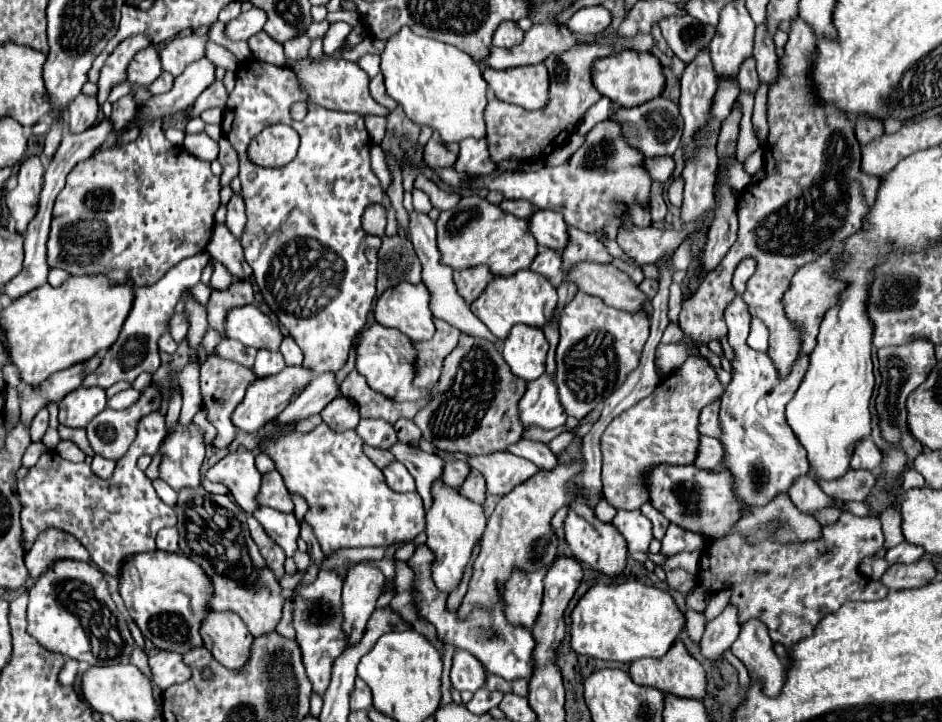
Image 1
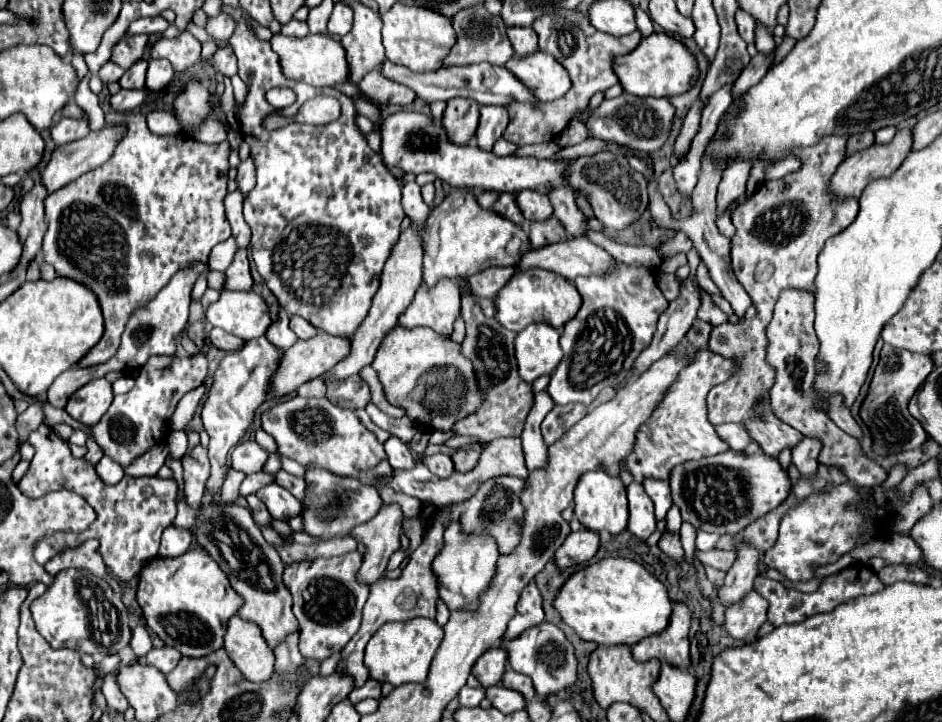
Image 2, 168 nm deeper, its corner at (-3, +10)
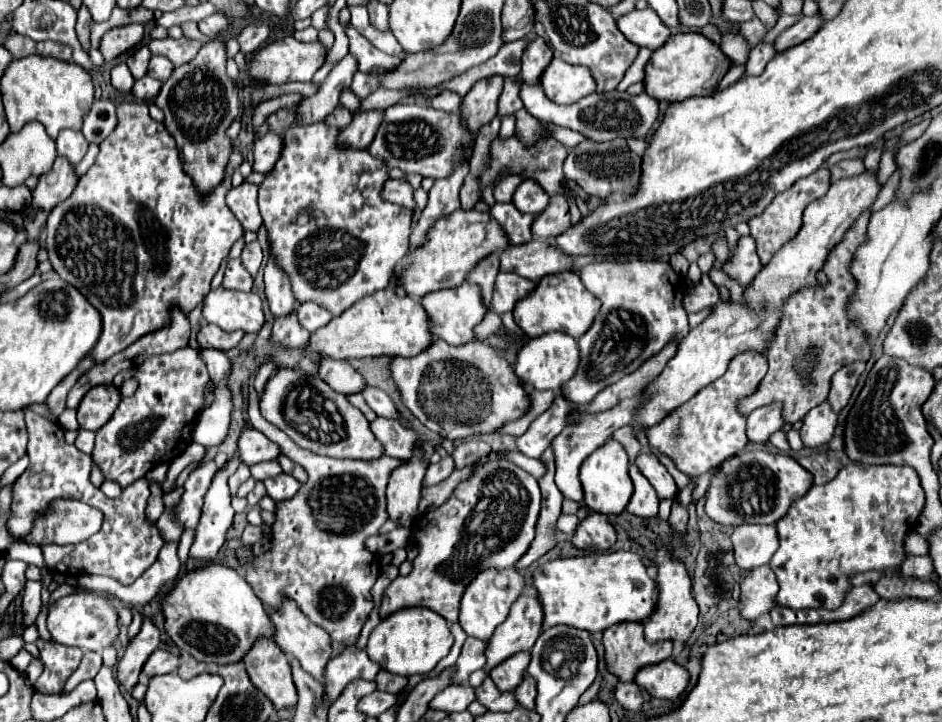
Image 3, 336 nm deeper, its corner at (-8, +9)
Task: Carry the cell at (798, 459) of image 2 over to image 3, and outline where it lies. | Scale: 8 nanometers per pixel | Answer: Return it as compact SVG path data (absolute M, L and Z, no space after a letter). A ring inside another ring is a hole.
M829 401L819 403L813 407L805 417L801 425L801 439L805 447L819 447L827 443L833 437L837 425L837 413L831 409Z

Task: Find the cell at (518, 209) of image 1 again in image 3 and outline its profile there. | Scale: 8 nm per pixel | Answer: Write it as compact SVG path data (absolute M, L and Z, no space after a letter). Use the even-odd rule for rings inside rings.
M495 203L495 207L491 209L491 215L505 231L509 245L523 245L533 239L531 235L533 215L517 211L513 203Z

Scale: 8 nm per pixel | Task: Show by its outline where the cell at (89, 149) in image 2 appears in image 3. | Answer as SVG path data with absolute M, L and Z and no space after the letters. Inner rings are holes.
M57 157L53 171L39 177L39 185L33 191L33 207L51 211L73 193L75 185L77 185L77 177L73 177L73 167L69 167L65 159Z

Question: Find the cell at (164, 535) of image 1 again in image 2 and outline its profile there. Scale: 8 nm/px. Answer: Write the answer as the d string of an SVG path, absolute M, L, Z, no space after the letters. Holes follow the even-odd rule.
M168 526L162 534L158 556L180 556L190 548L190 544L192 544L190 530L178 528L178 526Z

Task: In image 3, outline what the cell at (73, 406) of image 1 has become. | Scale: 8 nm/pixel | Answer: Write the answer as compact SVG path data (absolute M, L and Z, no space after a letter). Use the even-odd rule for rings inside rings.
M97 385L87 391L85 399L77 407L77 421L81 429L101 429L119 407L121 393L115 385Z

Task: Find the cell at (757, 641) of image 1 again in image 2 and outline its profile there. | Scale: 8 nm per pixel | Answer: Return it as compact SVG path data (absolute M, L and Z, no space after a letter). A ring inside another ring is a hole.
M752 590L742 602L726 610L724 628L736 640L754 642L760 626L766 622L766 610L768 610L768 602Z

